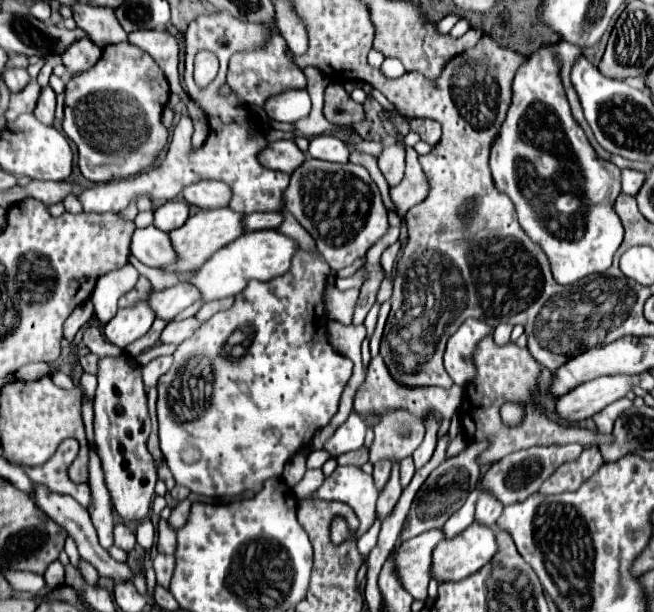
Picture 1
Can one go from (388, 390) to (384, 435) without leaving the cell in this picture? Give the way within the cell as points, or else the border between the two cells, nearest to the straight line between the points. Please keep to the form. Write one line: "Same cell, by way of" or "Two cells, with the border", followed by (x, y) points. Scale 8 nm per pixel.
Two cells, with the border (373, 428), (380, 422), (383, 416), (399, 410), (406, 410), (422, 420)

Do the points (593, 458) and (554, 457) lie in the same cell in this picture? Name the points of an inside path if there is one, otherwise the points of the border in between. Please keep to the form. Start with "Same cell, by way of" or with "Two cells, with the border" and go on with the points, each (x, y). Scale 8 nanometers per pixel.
Two cells, with the border (539, 492), (542, 483), (549, 479), (553, 472), (558, 470), (558, 467), (561, 467), (564, 463), (578, 460), (579, 456), (583, 453), (584, 447)

